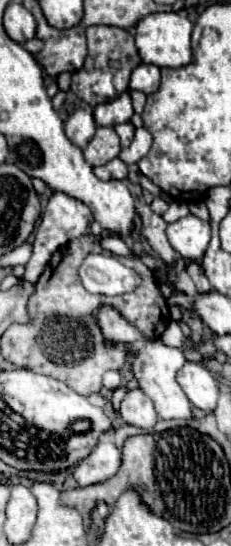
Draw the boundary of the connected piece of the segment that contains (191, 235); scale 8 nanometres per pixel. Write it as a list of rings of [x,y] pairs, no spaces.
[[[189,214],[167,226],[167,238],[183,258],[199,260],[209,246],[211,228],[209,222]]]

